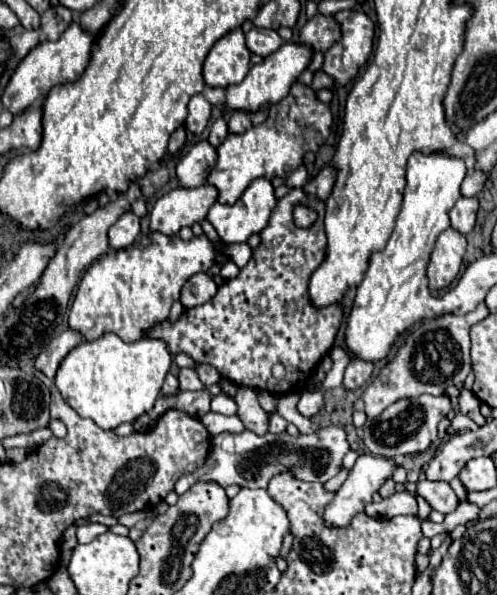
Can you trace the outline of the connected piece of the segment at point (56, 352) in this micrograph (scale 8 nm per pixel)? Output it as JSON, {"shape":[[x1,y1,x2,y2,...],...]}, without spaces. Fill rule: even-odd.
{"shape":[[67,329,63,331,59,337,55,337,35,359,35,369,39,369,41,373,45,373,49,379,55,377,55,371,59,367,59,363,63,361,63,357,81,341,81,335]]}

